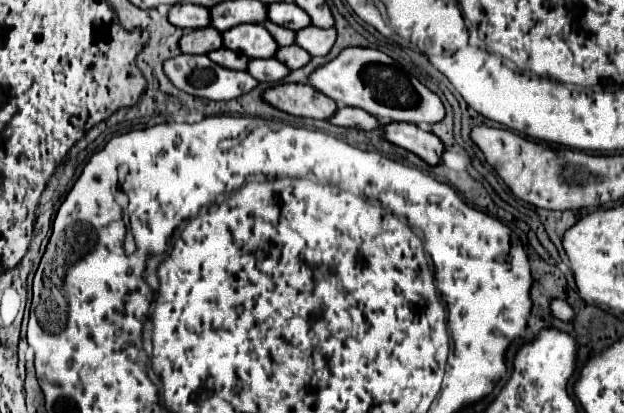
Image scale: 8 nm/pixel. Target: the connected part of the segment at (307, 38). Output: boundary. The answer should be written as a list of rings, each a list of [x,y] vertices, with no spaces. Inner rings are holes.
[[[307,26],[297,32],[297,46],[305,48],[311,56],[327,56],[335,40],[337,40],[335,28],[323,30],[317,26]]]

